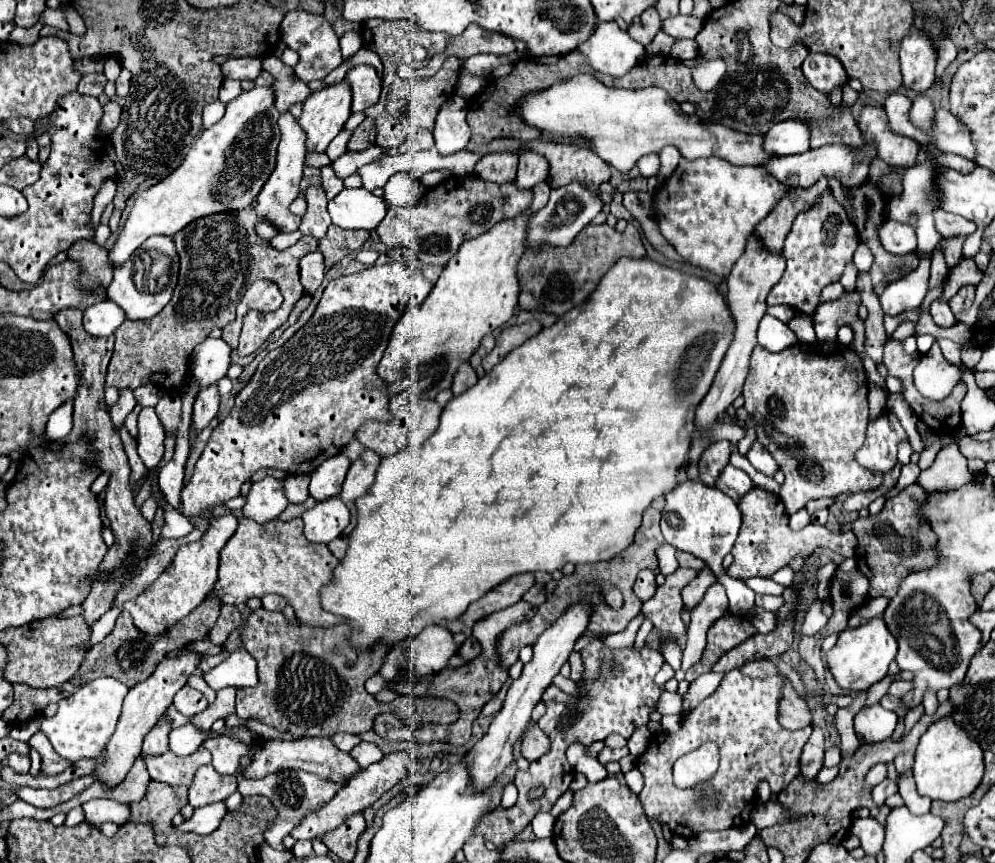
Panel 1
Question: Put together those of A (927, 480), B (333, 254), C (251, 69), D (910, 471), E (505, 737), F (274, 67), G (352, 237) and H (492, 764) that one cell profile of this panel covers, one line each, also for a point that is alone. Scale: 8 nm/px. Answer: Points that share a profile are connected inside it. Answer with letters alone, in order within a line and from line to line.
A
B G
C
D
E H
F

